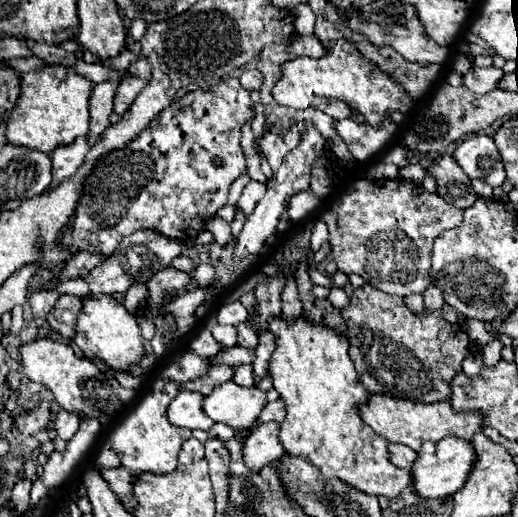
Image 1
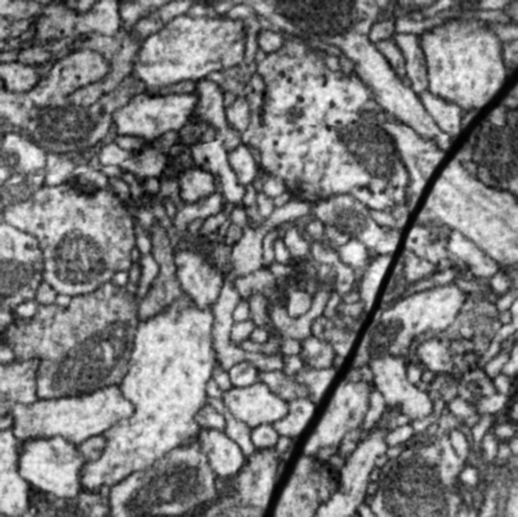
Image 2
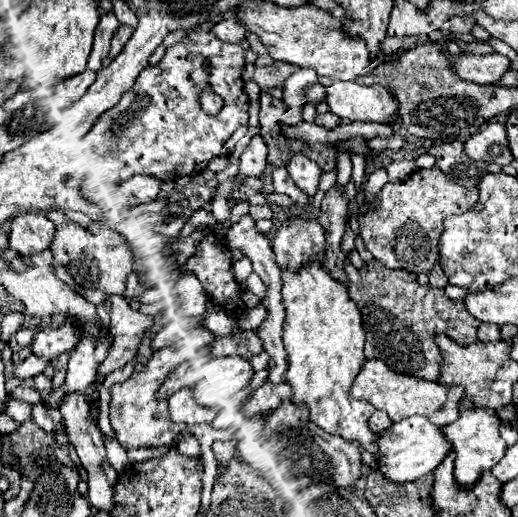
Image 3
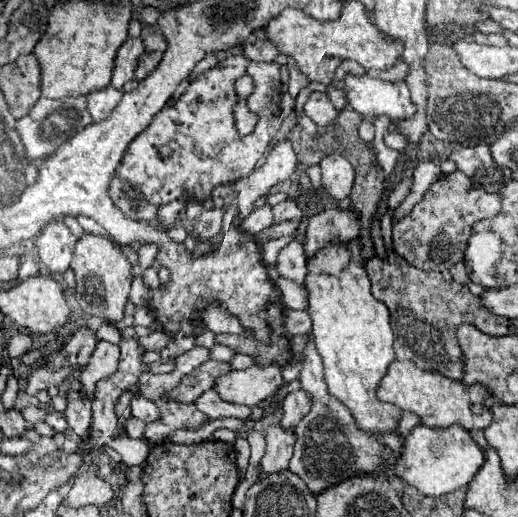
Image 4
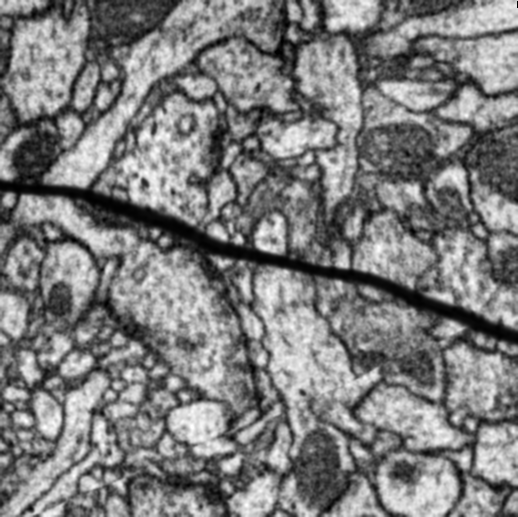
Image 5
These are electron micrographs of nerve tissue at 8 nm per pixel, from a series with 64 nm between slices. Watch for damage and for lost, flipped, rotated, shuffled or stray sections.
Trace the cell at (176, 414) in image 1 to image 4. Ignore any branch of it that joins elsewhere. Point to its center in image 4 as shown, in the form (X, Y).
(209, 405)

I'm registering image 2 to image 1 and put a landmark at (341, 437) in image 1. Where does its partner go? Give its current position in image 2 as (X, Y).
(139, 434)

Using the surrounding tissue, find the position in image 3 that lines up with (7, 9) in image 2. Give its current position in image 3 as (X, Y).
(510, 6)

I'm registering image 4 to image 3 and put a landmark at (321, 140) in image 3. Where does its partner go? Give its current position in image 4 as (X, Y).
(350, 136)

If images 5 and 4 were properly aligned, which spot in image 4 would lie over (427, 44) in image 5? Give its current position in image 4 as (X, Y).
(487, 12)

